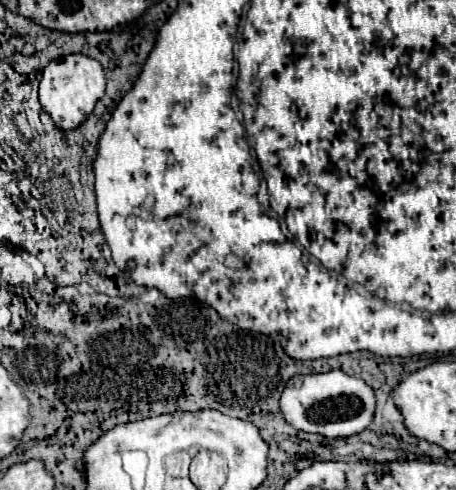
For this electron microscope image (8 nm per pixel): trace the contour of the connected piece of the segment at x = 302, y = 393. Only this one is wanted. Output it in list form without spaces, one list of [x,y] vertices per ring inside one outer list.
[[[343,370],[295,376],[281,396],[281,410],[289,424],[325,438],[345,438],[369,428],[375,416],[375,404],[373,388],[363,378],[349,376]]]

